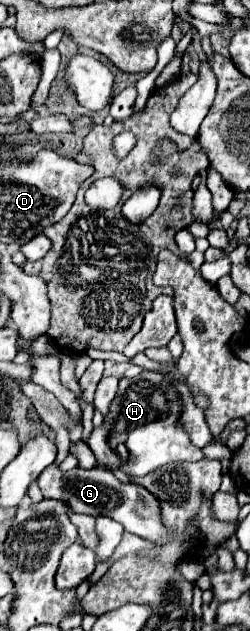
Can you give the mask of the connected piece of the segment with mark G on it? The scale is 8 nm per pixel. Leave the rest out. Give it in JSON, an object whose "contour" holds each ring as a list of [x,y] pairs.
{"contour":[[[50,464],[40,474],[38,486],[40,486],[44,498],[64,502],[78,514],[90,514],[90,516],[102,514],[102,516],[108,516],[108,518],[120,522],[124,526],[124,530],[138,534],[144,540],[168,542],[170,532],[166,530],[166,526],[162,526],[158,500],[150,492],[140,488],[138,484],[120,482],[108,470],[80,470],[80,468],[76,468],[70,472],[62,472],[56,464]]]}

